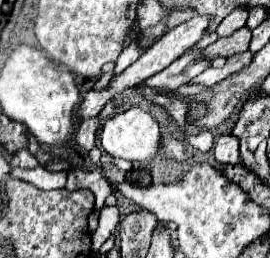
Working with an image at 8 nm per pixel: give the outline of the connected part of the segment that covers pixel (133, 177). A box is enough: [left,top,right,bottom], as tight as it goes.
[127,170,151,186]

